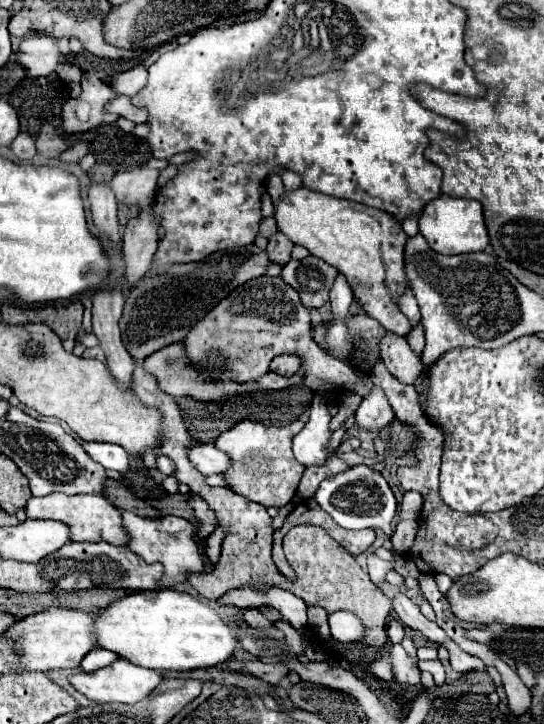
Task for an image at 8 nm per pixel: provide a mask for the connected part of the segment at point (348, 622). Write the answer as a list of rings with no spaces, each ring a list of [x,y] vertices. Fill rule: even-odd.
[[[347,610],[329,614],[329,628],[331,636],[339,642],[359,642],[361,638],[365,638],[367,632],[363,622],[355,614],[349,614]]]

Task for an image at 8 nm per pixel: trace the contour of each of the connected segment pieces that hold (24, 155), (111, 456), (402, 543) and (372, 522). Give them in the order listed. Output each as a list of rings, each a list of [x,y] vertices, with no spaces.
[[[19,132],[19,136],[13,140],[13,144],[9,146],[13,150],[13,154],[19,160],[31,160],[35,156],[35,138],[29,132]]]
[[[83,442],[83,448],[87,454],[105,466],[107,470],[127,472],[131,468],[131,456],[117,444],[105,444],[105,442]]]
[[[401,520],[391,536],[391,544],[399,554],[407,554],[407,550],[413,546],[417,534],[417,520]]]
[[[367,464],[349,466],[341,474],[325,478],[321,482],[321,486],[317,488],[317,492],[315,492],[313,498],[319,502],[319,506],[339,526],[353,528],[353,530],[361,530],[361,528],[389,530],[391,528],[391,520],[397,514],[397,502],[395,502],[395,496],[391,492],[387,480],[383,478],[381,472],[377,472],[375,468],[371,468]]]

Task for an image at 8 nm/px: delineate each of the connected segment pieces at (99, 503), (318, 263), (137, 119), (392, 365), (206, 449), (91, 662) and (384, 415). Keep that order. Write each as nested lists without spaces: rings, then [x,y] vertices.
[[[49,494],[49,496],[41,496],[41,498],[29,498],[27,506],[25,506],[27,518],[49,518],[49,520],[61,520],[65,524],[71,526],[71,538],[75,542],[111,542],[115,546],[123,546],[127,542],[127,534],[121,526],[121,510],[115,508],[105,496],[99,494],[75,494],[75,496],[67,496],[67,494]]]
[[[307,256],[303,260],[291,260],[285,264],[281,278],[293,286],[301,302],[307,308],[321,308],[329,300],[329,290],[337,278],[339,270],[317,256]]]
[[[119,96],[119,98],[113,98],[109,104],[107,104],[107,112],[113,112],[113,114],[119,114],[127,120],[133,120],[135,124],[141,124],[141,122],[147,122],[147,110],[141,110],[137,106],[131,104],[131,98],[127,96]]]
[[[391,332],[383,334],[379,342],[379,354],[387,370],[403,384],[413,384],[423,372],[421,358],[411,350],[411,346],[407,344],[407,338],[403,336],[397,336]]]
[[[197,444],[189,450],[191,464],[205,476],[219,474],[223,476],[225,470],[229,470],[229,456],[221,450],[217,450],[215,444]]]
[[[99,648],[99,650],[93,650],[93,654],[87,654],[87,656],[83,658],[81,668],[83,668],[85,672],[95,672],[95,670],[101,670],[101,668],[113,664],[117,658],[119,658],[119,656],[113,654],[111,650]]]
[[[374,386],[369,393],[374,394],[370,394],[362,400],[357,408],[357,414],[355,414],[355,424],[365,430],[385,428],[395,418],[391,405],[385,394],[384,396],[380,394],[384,392],[379,386]]]

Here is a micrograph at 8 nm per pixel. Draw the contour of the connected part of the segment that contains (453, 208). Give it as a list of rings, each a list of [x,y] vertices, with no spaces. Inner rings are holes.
[[[441,194],[433,202],[429,202],[419,218],[419,232],[425,236],[429,246],[439,254],[465,254],[465,252],[481,252],[489,244],[487,228],[483,222],[481,204],[467,198],[451,198]]]

